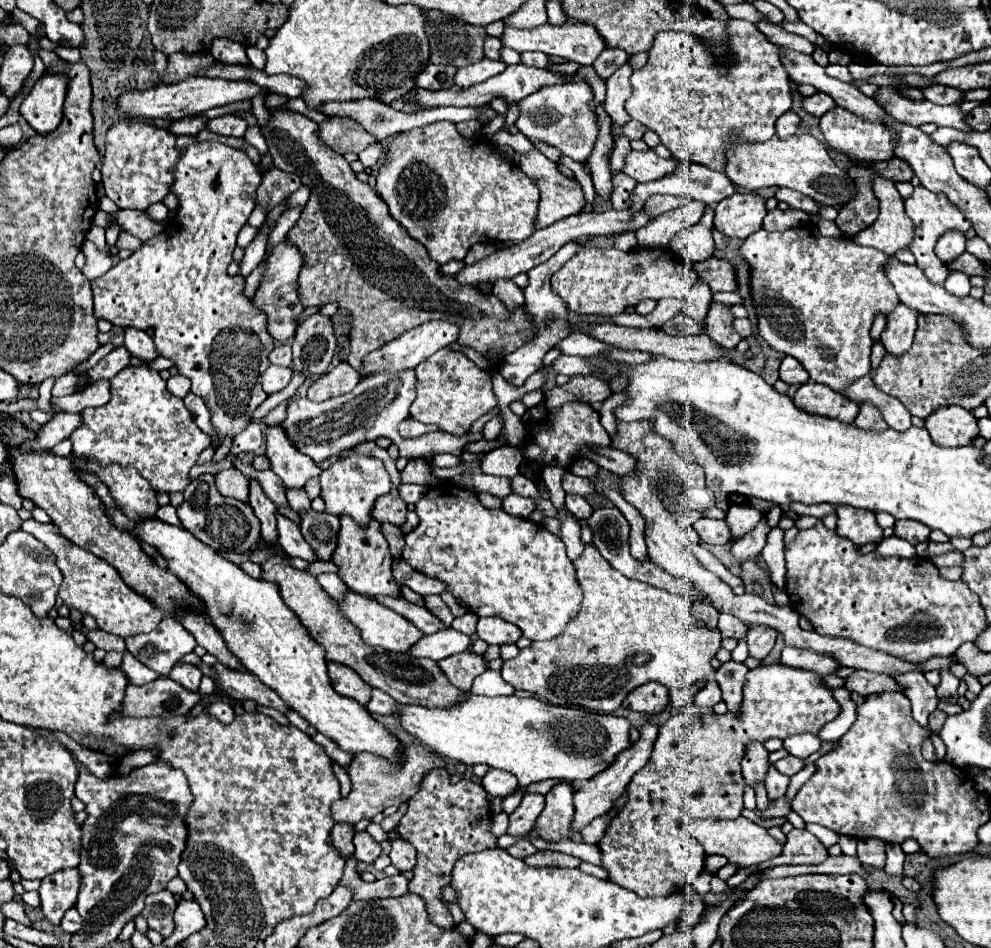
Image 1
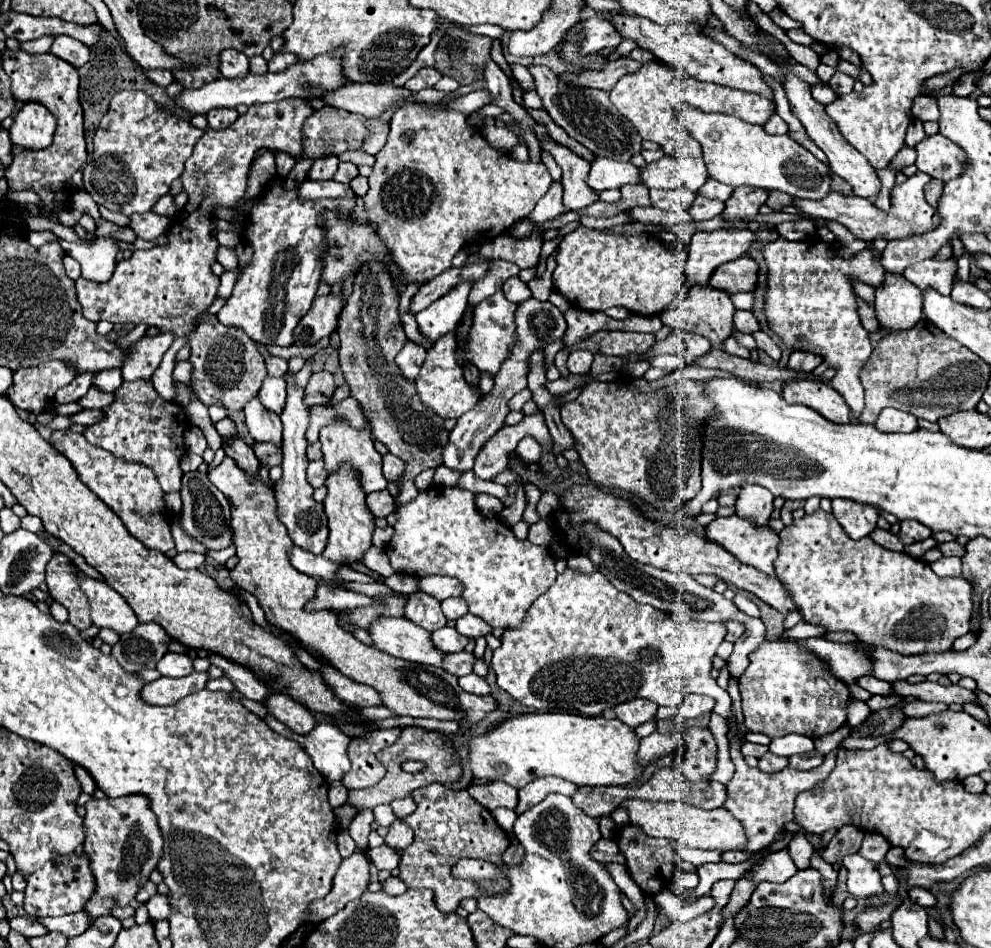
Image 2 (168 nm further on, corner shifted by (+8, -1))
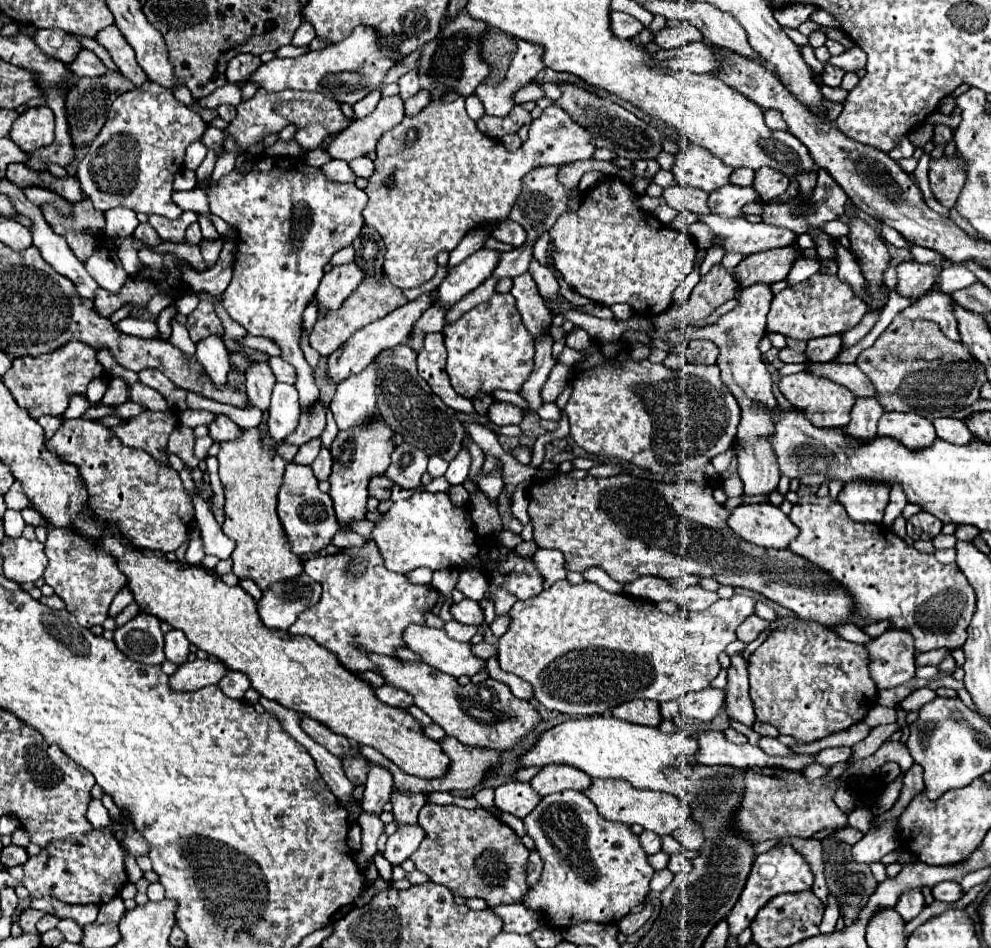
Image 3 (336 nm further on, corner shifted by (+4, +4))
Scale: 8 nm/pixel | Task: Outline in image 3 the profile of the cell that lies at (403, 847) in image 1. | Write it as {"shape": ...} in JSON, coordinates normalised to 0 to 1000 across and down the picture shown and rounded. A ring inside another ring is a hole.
{"shape":[[[396,835],[396,857],[400,867],[420,867],[424,852],[432,846],[432,838],[416,838],[416,835]]]}

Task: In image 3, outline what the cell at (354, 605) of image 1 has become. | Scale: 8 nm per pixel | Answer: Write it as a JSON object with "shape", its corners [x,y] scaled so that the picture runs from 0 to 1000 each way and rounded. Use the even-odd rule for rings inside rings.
{"shape":[[[412,660],[408,675],[414,686],[426,692],[426,696],[454,713],[478,713],[490,707],[490,696],[478,692],[474,677],[462,677],[452,673],[448,665],[432,660]]]}

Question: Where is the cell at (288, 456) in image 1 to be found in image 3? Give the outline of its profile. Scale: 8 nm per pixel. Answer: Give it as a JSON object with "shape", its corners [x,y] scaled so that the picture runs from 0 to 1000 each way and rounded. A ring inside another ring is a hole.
{"shape":[[[258,380],[248,390],[248,414],[254,428],[268,432],[272,428],[276,405],[279,405],[279,399],[274,395],[270,380]]]}

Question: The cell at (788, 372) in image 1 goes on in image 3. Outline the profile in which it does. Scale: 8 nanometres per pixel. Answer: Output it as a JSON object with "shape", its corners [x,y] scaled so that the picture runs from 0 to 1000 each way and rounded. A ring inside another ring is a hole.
{"shape":[[[850,354],[819,357],[819,359],[815,361],[813,376],[817,378],[817,382],[840,382],[840,380],[848,373],[850,365],[852,365]]]}

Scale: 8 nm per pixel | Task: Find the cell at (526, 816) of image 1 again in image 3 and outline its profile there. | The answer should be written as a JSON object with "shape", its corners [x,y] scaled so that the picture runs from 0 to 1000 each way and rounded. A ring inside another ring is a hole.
{"shape":[[[555,806],[555,808],[549,808],[537,821],[535,827],[541,835],[545,835],[545,840],[553,840],[567,833],[589,835],[595,829],[595,819],[575,806]]]}

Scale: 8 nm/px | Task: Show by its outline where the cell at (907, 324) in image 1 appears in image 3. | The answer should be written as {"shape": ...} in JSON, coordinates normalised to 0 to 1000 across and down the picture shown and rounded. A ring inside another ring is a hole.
{"shape":[[[910,276],[910,278],[906,278],[906,304],[904,304],[904,308],[910,312],[926,314],[940,304],[949,285],[951,285],[951,281],[942,281],[942,278]]]}

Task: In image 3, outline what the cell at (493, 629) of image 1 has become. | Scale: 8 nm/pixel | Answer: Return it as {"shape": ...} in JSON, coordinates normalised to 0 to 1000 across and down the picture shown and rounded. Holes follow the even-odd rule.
{"shape":[[[468,631],[466,635],[458,635],[454,639],[454,648],[458,650],[458,654],[462,654],[466,658],[484,660],[488,656],[488,646],[486,646],[484,637],[480,633],[474,633],[474,631]]]}

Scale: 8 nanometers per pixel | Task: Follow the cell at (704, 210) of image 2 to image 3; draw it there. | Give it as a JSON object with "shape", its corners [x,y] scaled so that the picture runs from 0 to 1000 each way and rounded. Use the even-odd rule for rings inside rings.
{"shape":[[[733,194],[723,203],[716,203],[714,217],[720,226],[727,228],[749,228],[749,217],[757,213],[769,213],[767,205],[761,200],[761,196],[743,196]]]}

